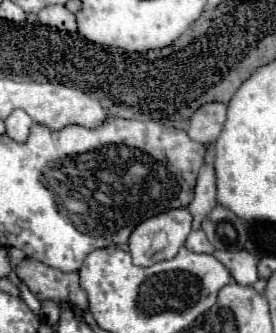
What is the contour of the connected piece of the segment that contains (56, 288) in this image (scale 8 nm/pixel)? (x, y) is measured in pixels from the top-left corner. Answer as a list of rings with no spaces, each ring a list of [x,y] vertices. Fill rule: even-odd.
[[[22,260],[18,266],[16,266],[16,274],[18,278],[28,284],[30,292],[40,300],[52,300],[56,304],[60,302],[68,302],[72,304],[72,300],[68,298],[76,298],[76,292],[80,286],[78,284],[78,272],[60,272],[56,268],[50,268],[42,262],[36,262],[36,260]]]

